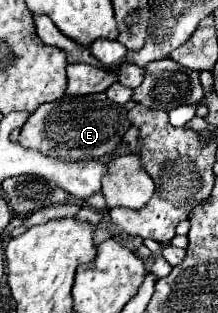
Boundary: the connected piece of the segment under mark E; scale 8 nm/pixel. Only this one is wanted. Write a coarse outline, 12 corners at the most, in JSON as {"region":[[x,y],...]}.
{"region":[[107,94],[39,106],[19,144],[83,158],[115,150],[131,122]]}

